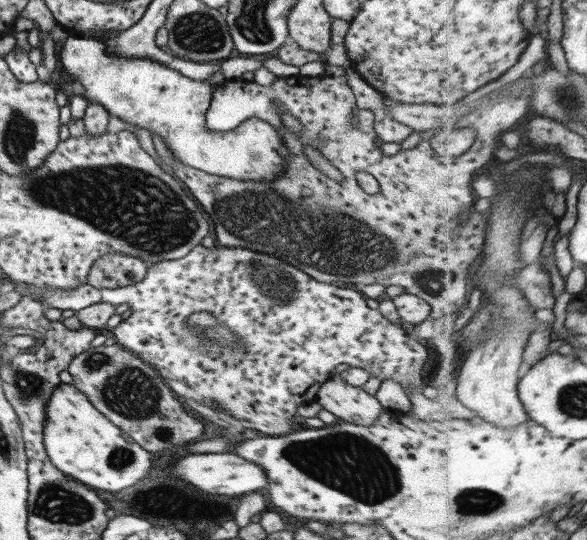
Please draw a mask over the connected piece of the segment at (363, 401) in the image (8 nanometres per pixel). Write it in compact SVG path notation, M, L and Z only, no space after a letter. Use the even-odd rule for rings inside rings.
M336 373L319 388L316 401L338 419L362 426L376 423L383 413L383 406L374 395L366 393L362 387L348 384Z

